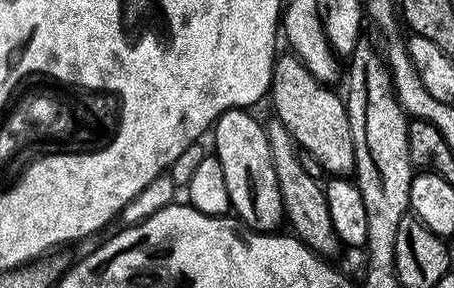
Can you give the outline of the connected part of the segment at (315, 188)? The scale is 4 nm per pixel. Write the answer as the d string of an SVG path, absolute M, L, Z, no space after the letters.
M273 118L267 124L269 141L271 142L271 158L275 162L275 174L279 178L279 194L283 194L285 218L292 235L303 241L314 254L322 258L334 258L343 252L341 239L335 234L335 226L331 223L331 206L327 206L327 194L322 181L311 178L307 170L303 170L302 151L297 147L295 138L283 126L281 121Z

